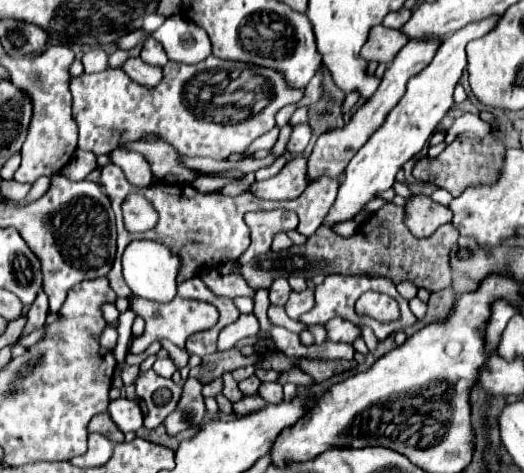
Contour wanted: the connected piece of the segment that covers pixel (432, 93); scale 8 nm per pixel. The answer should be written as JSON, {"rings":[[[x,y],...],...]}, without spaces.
{"rings":[[[489,16],[479,22],[471,22],[465,28],[449,34],[445,42],[439,46],[435,58],[431,60],[429,66],[425,66],[419,74],[415,74],[407,82],[407,92],[405,96],[397,102],[397,106],[387,114],[383,126],[371,134],[371,138],[361,146],[361,150],[353,156],[353,160],[347,164],[343,182],[339,188],[339,196],[329,210],[325,224],[333,226],[343,220],[351,220],[355,214],[361,212],[361,208],[375,198],[377,192],[389,190],[395,182],[395,174],[399,168],[411,160],[421,148],[427,144],[429,136],[437,130],[439,122],[449,114],[453,108],[453,88],[461,78],[461,72],[467,66],[467,56],[465,56],[465,46],[467,42],[485,36],[497,26],[499,16]]]}

